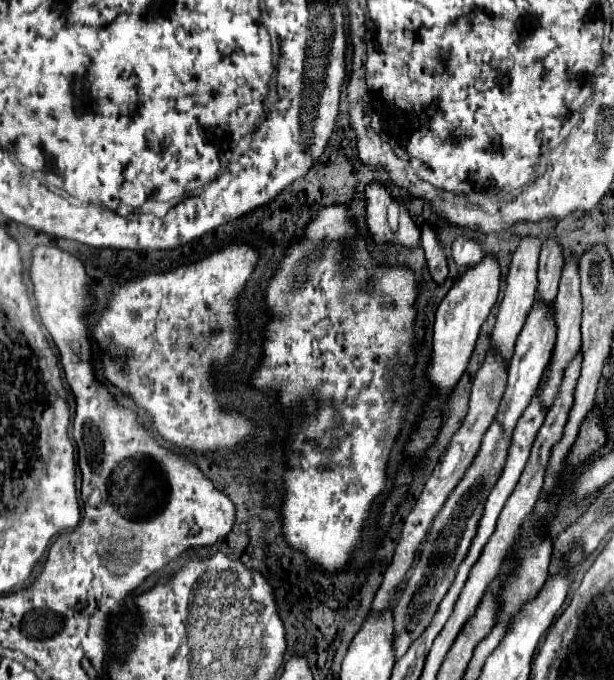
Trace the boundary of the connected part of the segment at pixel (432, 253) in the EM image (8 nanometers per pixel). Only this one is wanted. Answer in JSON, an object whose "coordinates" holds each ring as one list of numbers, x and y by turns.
{"coordinates":[[424,226,422,228,422,240,420,240,420,244,424,248,426,264,428,264,428,270,430,270,432,280,438,286,444,284,444,280,448,276,448,266,446,266,446,258,444,258,444,252,440,248,440,242,436,238,436,232,430,226]]}

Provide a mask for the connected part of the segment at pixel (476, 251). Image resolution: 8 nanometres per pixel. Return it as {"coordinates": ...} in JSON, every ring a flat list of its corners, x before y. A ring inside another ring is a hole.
{"coordinates":[[466,234,460,236,460,238,454,242,454,246,452,246,452,258,454,258,460,274,466,272,466,270,470,270,472,266,476,266,476,264,482,260,482,256,484,256,484,254,482,254,482,250,480,250,480,244,478,244,476,240,468,238]]}

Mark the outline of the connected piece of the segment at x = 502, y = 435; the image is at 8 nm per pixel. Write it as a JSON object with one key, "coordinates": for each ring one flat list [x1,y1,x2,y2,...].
{"coordinates":[[536,300,518,336,516,350,514,350,514,356,508,368,506,390,498,406,498,412,494,416,494,422,486,430,482,444,472,464,468,466,466,474,462,476,458,486,450,492,442,510,434,518,430,532,426,536,426,542,422,544,420,558,416,566,412,568,406,588,394,606,394,642,392,642,394,660,400,660,400,656,404,656,408,646,428,628,428,622,432,622,440,600,448,592,448,586,452,586,452,578,456,576,456,566,460,566,460,562,464,560,464,554,468,554,468,546,472,544,472,534,476,534,476,522,480,522,480,514,484,512,484,498,488,498,492,486,496,484,504,468,508,446,512,440,512,430,516,428,520,414,528,408,528,402,538,390,542,374,550,362,554,342,556,342,554,308,550,308,548,312,548,308]]}

